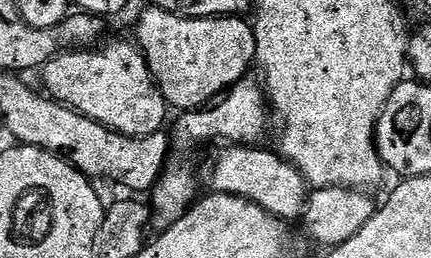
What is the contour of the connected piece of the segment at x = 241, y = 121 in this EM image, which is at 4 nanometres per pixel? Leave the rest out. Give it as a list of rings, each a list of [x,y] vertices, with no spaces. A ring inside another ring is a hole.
[[[242,80],[230,86],[224,96],[218,97],[212,104],[204,108],[198,108],[192,112],[180,115],[181,119],[171,129],[172,157],[168,159],[167,165],[161,171],[160,185],[173,186],[162,198],[151,202],[151,226],[154,231],[160,232],[171,228],[175,220],[179,220],[189,211],[190,206],[197,201],[197,178],[193,175],[193,162],[187,155],[196,148],[197,142],[209,142],[213,137],[226,138],[229,144],[257,144],[262,140],[265,129],[269,126],[271,110],[267,105],[267,99],[262,87],[257,86],[250,80]]]

